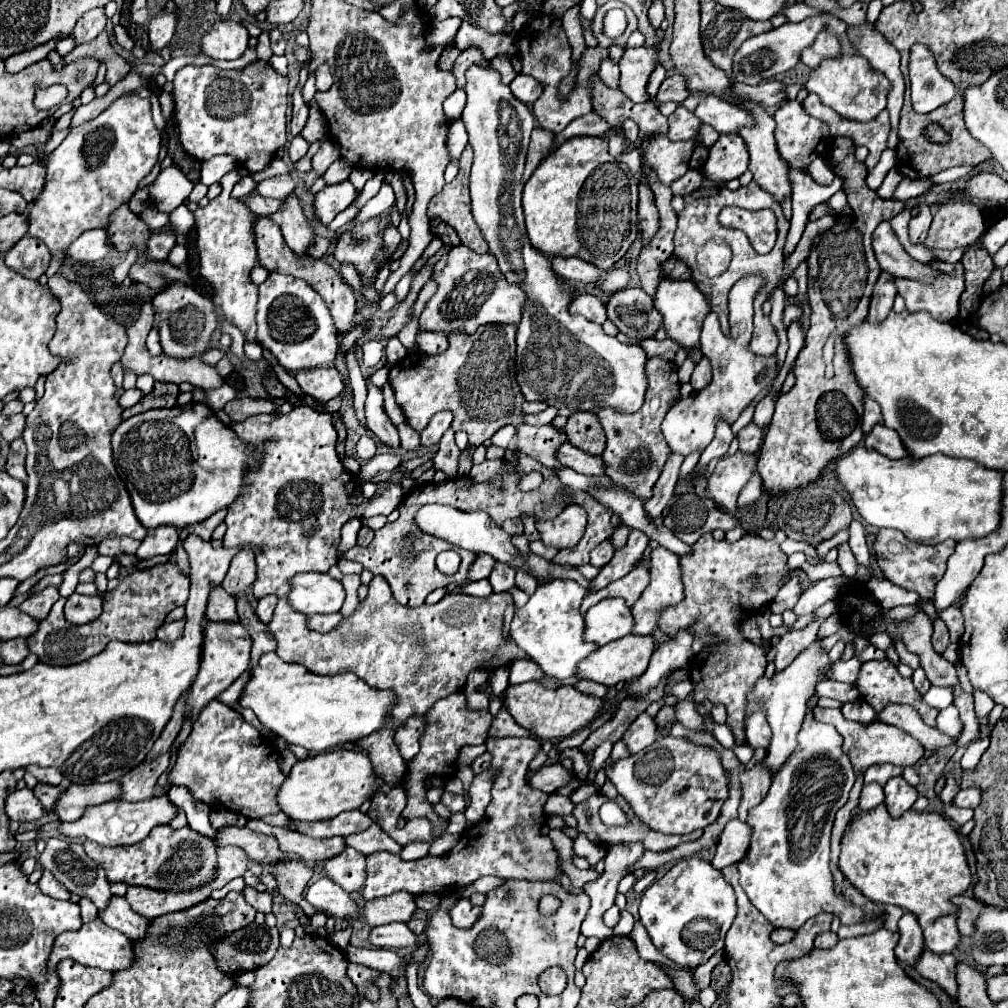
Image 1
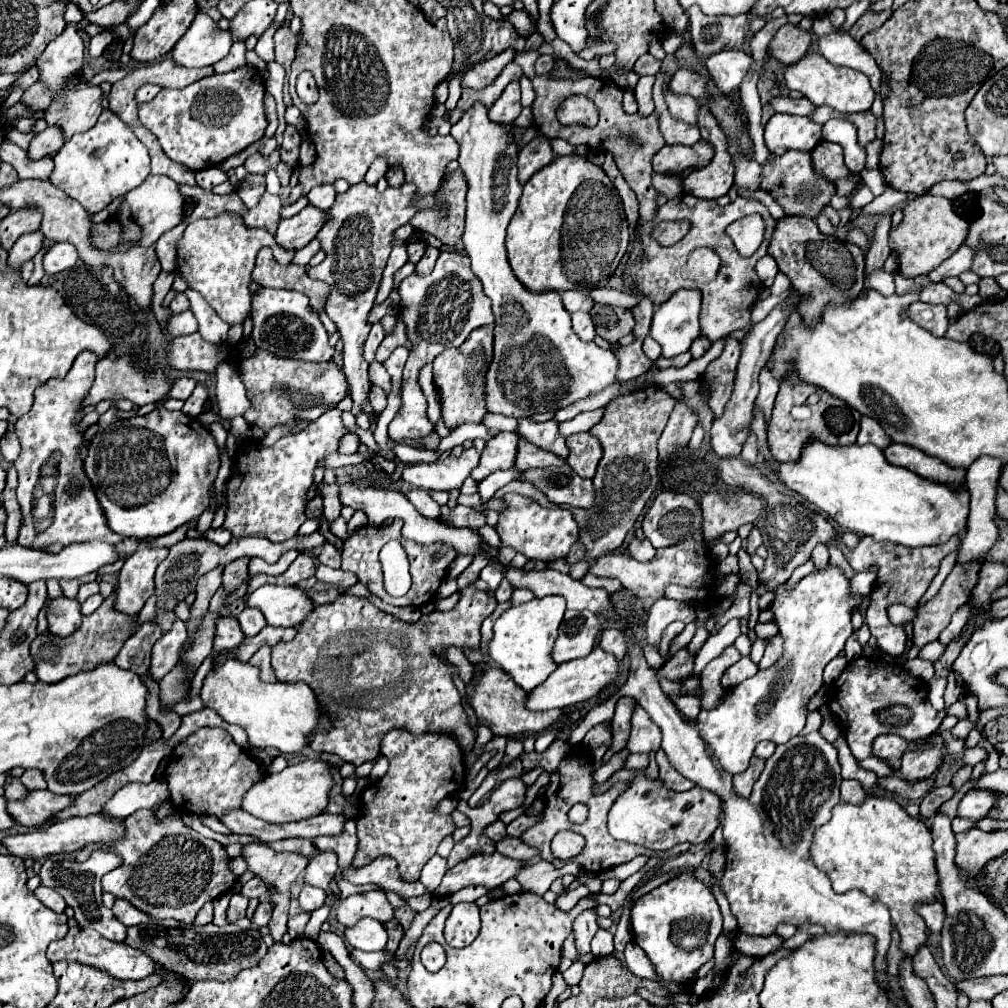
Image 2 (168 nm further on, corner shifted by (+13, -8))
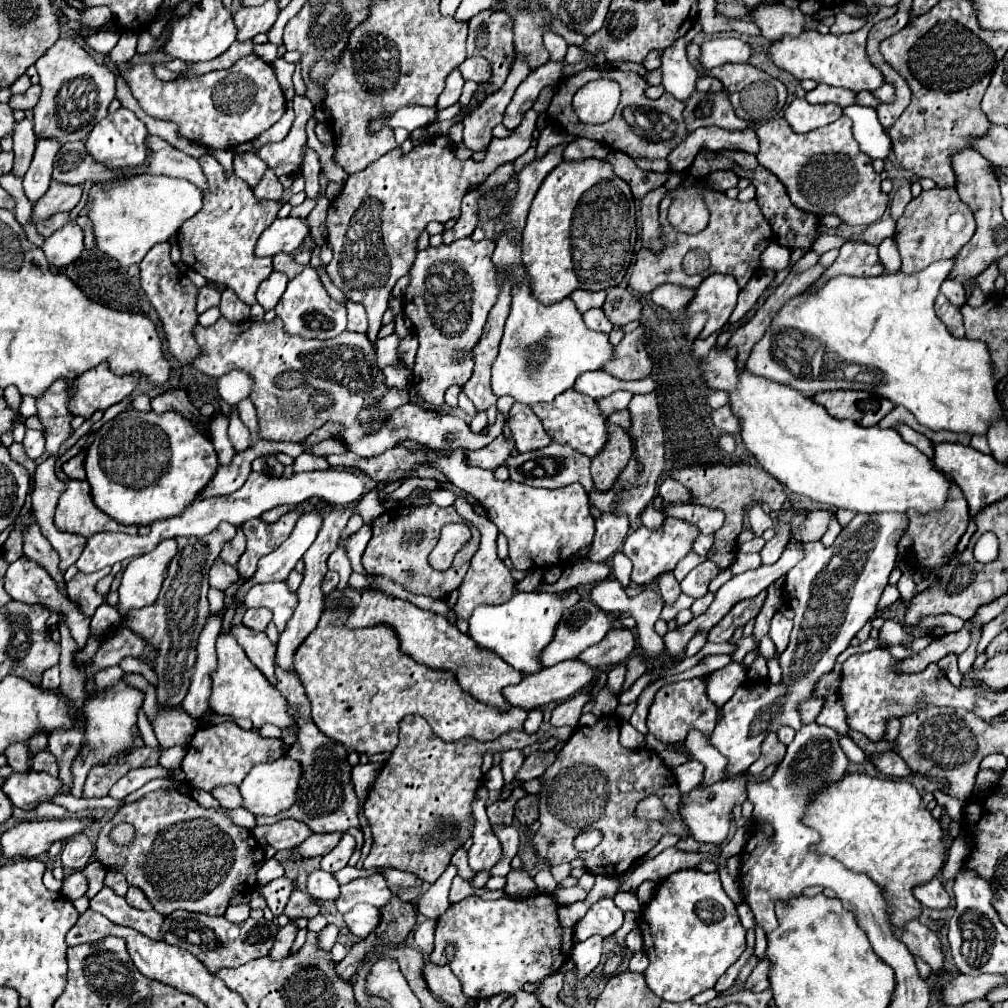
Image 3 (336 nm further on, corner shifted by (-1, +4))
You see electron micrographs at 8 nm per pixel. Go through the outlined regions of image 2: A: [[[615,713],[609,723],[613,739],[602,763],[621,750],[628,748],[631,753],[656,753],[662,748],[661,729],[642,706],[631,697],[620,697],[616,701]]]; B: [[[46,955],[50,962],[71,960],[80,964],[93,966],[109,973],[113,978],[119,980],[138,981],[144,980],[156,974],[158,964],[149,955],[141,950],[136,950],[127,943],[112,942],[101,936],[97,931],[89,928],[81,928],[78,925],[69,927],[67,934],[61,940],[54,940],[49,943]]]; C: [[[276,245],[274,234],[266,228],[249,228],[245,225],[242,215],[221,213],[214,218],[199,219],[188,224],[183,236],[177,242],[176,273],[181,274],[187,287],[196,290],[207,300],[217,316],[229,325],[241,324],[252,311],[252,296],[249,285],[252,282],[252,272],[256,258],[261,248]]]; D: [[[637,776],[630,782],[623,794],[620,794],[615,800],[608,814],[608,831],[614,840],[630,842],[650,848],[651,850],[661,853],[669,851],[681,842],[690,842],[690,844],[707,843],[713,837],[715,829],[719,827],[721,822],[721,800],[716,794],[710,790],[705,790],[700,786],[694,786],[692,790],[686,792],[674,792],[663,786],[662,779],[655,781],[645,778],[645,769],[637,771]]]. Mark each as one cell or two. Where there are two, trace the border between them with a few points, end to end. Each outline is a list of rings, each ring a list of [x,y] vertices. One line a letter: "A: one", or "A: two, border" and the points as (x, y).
A: two, border (637, 704), (631, 714), (629, 723), (630, 734), (627, 738), (626, 747)
B: one
C: one
D: one

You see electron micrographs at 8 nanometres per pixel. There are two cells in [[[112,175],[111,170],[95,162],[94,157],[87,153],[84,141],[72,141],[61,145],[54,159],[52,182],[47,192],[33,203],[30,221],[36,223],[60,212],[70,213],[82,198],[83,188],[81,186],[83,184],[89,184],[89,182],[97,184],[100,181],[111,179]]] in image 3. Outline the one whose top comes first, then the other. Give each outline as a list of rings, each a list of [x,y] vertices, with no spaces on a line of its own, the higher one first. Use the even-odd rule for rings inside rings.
[[[72,141],[61,145],[55,155],[52,168],[52,180],[65,184],[79,185],[109,180],[112,171],[95,162],[86,151],[84,141]]]
[[[52,180],[47,192],[33,203],[30,221],[36,223],[60,212],[70,213],[79,204],[82,192],[79,185]]]

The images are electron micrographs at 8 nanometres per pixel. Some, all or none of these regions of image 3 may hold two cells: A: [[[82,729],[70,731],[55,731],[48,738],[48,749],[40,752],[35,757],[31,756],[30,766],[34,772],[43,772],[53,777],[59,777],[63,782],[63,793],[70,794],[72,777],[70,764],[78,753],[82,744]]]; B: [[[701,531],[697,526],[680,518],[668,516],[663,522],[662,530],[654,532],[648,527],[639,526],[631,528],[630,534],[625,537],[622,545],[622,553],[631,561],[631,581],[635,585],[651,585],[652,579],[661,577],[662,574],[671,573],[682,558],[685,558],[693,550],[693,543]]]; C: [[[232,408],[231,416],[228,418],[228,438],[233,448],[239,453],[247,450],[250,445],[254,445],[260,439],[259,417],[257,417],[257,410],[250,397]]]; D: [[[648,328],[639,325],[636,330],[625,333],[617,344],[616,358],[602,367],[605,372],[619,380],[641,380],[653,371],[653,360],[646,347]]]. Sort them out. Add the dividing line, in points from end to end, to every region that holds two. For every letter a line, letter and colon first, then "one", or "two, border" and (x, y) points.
A: two, border (47, 749), (56, 759), (58, 776)
B: one
C: two, border (236, 407), (238, 417), (249, 430), (250, 444)
D: one

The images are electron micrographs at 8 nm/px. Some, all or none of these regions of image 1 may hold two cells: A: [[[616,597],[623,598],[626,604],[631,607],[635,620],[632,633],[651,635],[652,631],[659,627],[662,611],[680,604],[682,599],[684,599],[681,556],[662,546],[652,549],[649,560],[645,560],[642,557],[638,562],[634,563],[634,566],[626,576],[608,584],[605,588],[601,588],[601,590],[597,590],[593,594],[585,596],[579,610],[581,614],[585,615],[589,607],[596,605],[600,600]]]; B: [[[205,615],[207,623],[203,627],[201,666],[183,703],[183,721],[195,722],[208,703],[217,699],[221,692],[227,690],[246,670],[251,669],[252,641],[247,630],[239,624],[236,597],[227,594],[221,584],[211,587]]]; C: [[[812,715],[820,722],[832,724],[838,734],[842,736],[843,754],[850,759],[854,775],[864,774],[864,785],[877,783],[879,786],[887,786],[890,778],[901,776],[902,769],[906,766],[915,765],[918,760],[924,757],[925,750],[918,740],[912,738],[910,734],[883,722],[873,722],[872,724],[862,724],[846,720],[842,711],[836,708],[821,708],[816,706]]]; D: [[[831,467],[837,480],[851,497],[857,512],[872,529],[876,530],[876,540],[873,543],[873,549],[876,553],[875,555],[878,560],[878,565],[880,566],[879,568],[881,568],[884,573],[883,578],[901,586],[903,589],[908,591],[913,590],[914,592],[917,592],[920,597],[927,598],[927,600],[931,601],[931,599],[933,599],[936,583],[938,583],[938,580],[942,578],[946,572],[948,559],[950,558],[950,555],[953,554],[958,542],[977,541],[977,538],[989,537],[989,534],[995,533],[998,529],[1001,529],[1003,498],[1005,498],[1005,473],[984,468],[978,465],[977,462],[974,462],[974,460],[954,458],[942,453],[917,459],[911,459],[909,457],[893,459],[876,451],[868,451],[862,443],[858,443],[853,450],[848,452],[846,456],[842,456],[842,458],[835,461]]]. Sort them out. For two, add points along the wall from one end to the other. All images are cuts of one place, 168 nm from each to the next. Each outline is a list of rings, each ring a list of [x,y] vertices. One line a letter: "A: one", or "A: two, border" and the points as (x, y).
A: two, border (649, 560), (650, 578), (647, 586), (630, 606)
B: two, border (207, 621), (222, 620), (237, 621)
C: two, border (902, 768), (893, 764), (876, 764), (869, 767), (863, 773)
D: two, border (876, 530), (880, 527), (892, 527), (914, 541), (935, 544), (950, 538), (956, 543)

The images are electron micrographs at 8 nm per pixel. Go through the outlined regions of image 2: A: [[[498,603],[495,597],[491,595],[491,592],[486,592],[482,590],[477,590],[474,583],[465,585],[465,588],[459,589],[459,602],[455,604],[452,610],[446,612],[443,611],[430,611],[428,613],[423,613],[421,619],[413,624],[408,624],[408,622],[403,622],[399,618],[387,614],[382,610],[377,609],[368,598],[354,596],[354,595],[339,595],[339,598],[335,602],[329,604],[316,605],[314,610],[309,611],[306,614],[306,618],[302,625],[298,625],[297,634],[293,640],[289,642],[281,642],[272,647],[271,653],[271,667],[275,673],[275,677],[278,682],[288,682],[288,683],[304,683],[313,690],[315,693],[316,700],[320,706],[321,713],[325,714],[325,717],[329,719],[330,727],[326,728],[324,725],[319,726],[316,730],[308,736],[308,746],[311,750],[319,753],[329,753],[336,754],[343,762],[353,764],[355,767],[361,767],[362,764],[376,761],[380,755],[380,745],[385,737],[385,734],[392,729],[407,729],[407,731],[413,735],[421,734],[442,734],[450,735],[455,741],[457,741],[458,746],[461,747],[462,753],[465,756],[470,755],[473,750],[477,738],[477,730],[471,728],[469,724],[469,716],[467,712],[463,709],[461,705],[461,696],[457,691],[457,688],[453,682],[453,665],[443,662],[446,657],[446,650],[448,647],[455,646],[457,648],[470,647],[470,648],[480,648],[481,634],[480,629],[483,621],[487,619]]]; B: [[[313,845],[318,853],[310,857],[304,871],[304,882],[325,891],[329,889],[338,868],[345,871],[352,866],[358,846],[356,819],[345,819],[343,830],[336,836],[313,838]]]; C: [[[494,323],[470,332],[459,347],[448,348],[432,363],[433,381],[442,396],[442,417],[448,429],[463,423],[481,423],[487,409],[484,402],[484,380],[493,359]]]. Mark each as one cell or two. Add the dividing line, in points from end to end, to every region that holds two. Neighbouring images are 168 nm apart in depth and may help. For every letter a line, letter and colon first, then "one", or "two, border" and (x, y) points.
A: one
B: two, border (318, 852), (334, 852), (337, 856), (338, 867)
C: one

